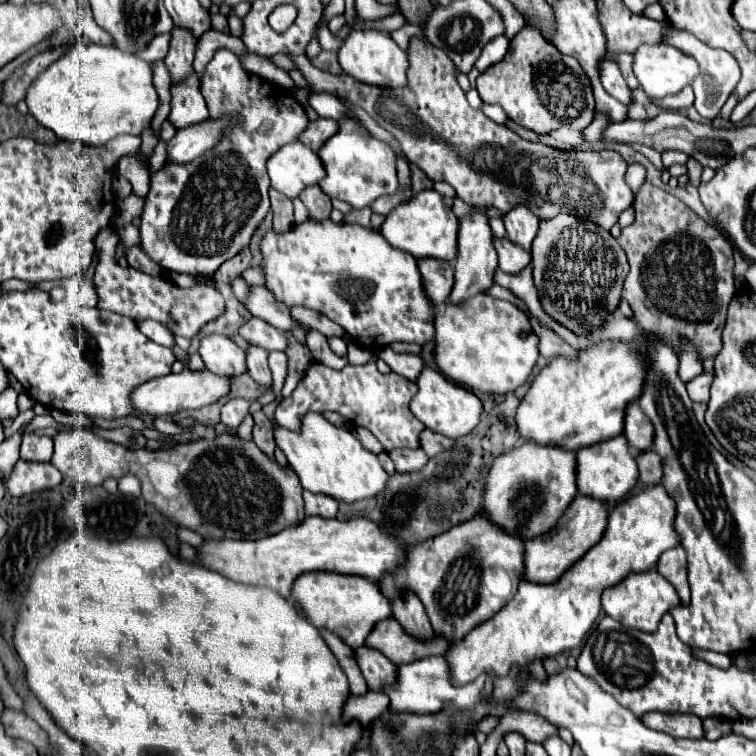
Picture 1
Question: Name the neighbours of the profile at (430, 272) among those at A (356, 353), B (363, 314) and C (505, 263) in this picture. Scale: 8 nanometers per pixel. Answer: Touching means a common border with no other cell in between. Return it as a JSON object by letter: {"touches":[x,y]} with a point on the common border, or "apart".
{"A":"apart","B":{"touches":[424,286]},"C":"apart"}

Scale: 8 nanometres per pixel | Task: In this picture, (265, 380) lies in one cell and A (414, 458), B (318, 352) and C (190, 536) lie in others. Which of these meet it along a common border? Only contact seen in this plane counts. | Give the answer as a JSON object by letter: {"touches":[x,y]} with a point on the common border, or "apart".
{"A":"apart","B":"apart","C":"apart"}

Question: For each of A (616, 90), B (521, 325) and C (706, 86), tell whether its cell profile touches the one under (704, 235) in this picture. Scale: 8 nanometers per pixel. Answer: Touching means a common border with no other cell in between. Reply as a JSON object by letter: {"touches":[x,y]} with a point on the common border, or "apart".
{"A":"apart","B":"apart","C":"apart"}

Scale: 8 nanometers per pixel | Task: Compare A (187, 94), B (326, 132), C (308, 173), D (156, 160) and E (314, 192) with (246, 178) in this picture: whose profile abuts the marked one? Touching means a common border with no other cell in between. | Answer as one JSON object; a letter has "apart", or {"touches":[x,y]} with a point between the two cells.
{"A":{"touches":[203,97]},"B":{"touches":[304,131]},"C":{"touches":[269,157]},"D":{"touches":[158,169]},"E":"apart"}

